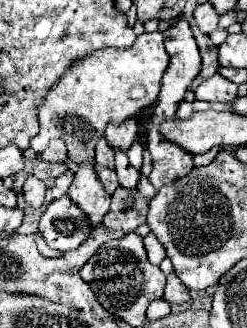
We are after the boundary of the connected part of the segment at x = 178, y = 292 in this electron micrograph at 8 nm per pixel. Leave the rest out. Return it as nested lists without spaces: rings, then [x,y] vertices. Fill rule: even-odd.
[[[171,274],[167,278],[167,286],[165,286],[165,296],[163,296],[169,304],[185,304],[191,300],[189,290],[185,286],[181,286],[177,274]]]

